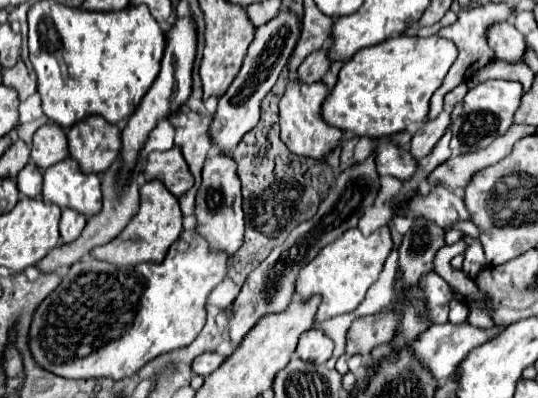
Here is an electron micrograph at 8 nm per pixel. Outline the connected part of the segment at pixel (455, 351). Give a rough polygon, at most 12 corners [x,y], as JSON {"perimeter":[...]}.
{"perimeter":[[432,324],[414,342],[418,360],[444,382],[472,348],[506,326]]}

